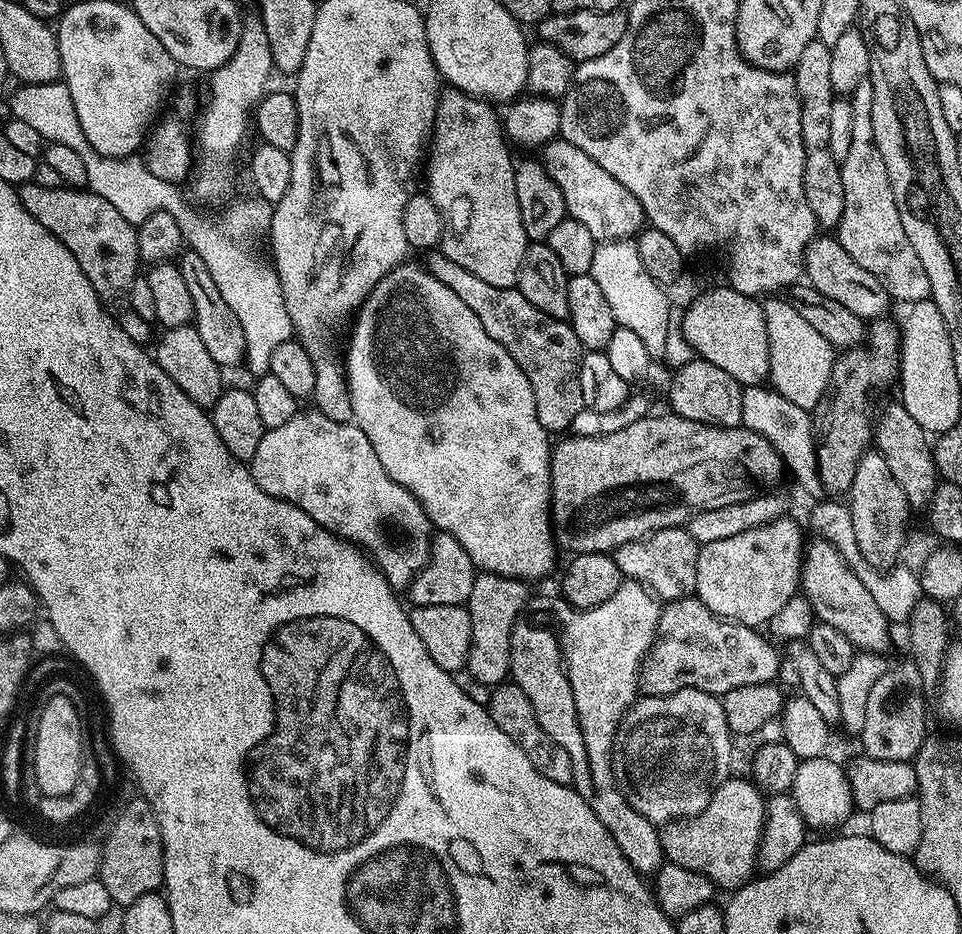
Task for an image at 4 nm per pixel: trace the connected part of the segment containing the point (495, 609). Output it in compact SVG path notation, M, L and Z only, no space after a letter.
M480 572L474 582L474 590L470 590L470 598L466 605L470 614L470 654L468 655L467 675L472 675L480 684L495 686L505 683L509 679L511 670L510 658L510 638L514 630L514 622L525 611L526 605L530 599L528 593L529 585L523 580L515 580L509 576L499 576L489 572Z

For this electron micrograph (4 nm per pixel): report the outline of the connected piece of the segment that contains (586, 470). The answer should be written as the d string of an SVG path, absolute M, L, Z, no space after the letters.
M649 414L643 416L638 422L630 422L622 430L614 430L614 434L605 436L595 436L586 438L585 436L565 435L555 441L552 448L552 461L550 462L550 482L552 483L552 502L550 505L550 515L552 518L552 534L556 538L557 545L564 548L568 554L579 554L581 552L606 552L612 554L616 548L623 543L643 540L651 536L653 532L658 532L663 528L679 528L687 525L694 514L705 512L706 510L718 510L722 506L731 504L741 504L743 500L749 499L757 491L756 484L772 484L779 478L780 472L785 471L784 461L766 442L766 438L757 432L745 428L716 428L713 424L699 424L690 422L686 418L675 414L668 416L655 416Z

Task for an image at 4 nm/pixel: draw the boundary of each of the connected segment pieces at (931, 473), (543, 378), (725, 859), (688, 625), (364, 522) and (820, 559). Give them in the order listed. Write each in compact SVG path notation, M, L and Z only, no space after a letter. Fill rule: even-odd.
M899 402L888 404L884 409L879 409L878 415L874 420L874 448L882 454L882 458L886 458L886 466L890 470L890 474L894 474L898 486L902 486L902 490L906 494L909 505L913 509L923 509L925 505L932 499L932 493L936 491L938 483L938 473L936 471L936 463L932 457L933 441L930 439L929 433L922 430L922 426L918 426L918 422L914 422L914 418L910 418L909 412L905 410L904 405Z
M439 250L429 251L427 256L428 272L434 274L434 278L438 278L438 282L442 282L442 286L450 286L450 290L454 290L454 294L458 294L458 298L462 298L462 302L466 302L466 306L470 306L470 310L474 310L474 314L478 314L478 322L482 322L486 334L490 334L490 338L494 338L494 342L503 346L510 354L510 358L514 358L514 362L518 362L518 366L522 366L522 374L526 374L526 378L530 378L530 386L534 390L538 422L542 422L542 426L549 434L567 433L571 429L578 410L585 408L582 402L582 386L578 386L578 366L582 349L578 342L578 334L574 334L571 324L567 320L555 320L542 314L542 310L538 310L538 306L530 306L530 302L526 302L526 298L522 298L517 287L499 288L490 286L490 282L482 282L482 278L470 274L470 270L458 266L458 262L450 262L450 258L446 258Z
M733 775L724 780L718 786L718 790L706 802L706 810L702 810L697 816L692 816L688 820L674 820L670 824L665 824L659 829L660 845L664 848L664 855L667 863L686 866L688 870L698 870L710 878L710 882L715 884L717 889L731 894L742 885L748 883L757 875L758 865L756 855L760 849L760 839L764 829L764 805L766 796L761 792L751 779Z
M695 595L667 601L660 609L660 621L652 648L640 668L640 692L650 696L669 696L683 688L693 688L722 698L738 686L771 684L779 674L782 656L776 653L777 645L760 634L755 628L747 628L744 624L716 616Z
M315 410L297 411L290 422L265 431L262 442L258 442L258 450L254 450L250 471L263 492L298 506L298 510L314 518L319 528L363 550L391 588L406 590L426 566L428 555L432 553L434 525L418 498L382 470L382 462L378 462L374 446L370 446L370 438L366 438L354 422L326 418L326 414Z
M821 538L812 539L807 541L804 550L799 591L810 602L813 617L821 624L834 626L834 630L842 630L853 648L860 652L883 653L888 644L888 617L878 610L878 602L874 602L873 595L866 590L866 586L862 586L861 579L840 549Z

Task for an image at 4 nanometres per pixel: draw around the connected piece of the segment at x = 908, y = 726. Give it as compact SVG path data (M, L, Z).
M912 662L893 663L889 666L882 674L882 678L878 678L878 682L874 682L874 686L870 690L870 699L866 702L866 726L862 726L862 730L858 733L858 740L864 747L861 748L863 755L886 762L915 761L918 750L924 745L926 733L929 731L929 729L927 730L928 720L924 717L924 699L926 699L926 693L918 666Z

